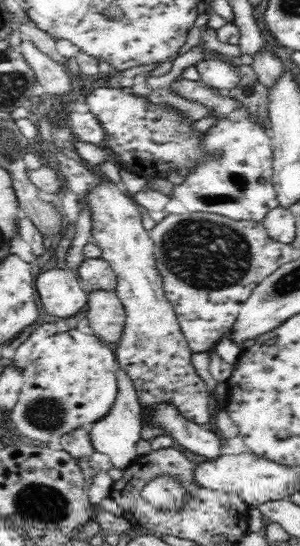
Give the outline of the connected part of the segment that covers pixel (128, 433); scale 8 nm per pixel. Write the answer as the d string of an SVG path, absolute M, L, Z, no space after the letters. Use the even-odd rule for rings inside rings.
M121 367L116 371L117 393L113 405L107 415L94 421L88 428L91 445L97 453L105 453L115 468L125 469L135 457L135 445L141 438L143 425L141 423L141 404L131 378Z

